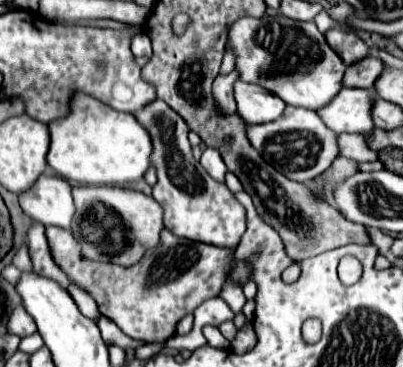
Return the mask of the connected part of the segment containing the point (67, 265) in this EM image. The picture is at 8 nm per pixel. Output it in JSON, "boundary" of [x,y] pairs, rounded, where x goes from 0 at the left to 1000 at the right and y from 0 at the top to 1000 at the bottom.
{"boundary":[[[124,616],[114,621],[114,649],[144,725],[184,774],[228,801],[248,856],[273,866],[313,916],[352,932],[407,932],[427,921],[437,910],[437,883],[471,856],[491,823],[546,801],[566,725],[581,703],[581,681],[501,659],[481,665],[476,654],[442,649],[407,627],[392,676],[362,687],[337,725],[308,730],[203,703],[199,670],[174,627]]]}

